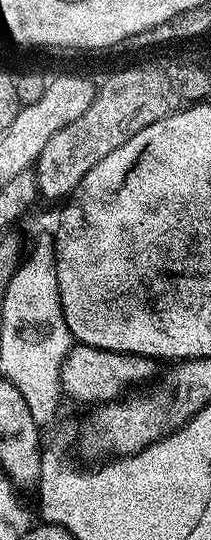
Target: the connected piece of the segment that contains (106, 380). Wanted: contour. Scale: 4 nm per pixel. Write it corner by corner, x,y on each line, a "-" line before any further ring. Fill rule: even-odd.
76,344
62,360
60,392
65,399
73,398
76,402
99,404
111,401
117,396
123,395
129,388
151,379
157,373
156,366
157,363
146,356
127,354
126,352
110,352
106,348

